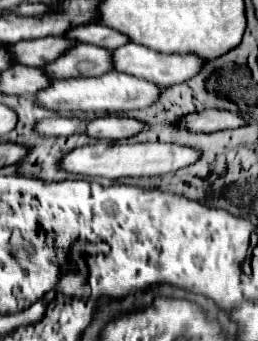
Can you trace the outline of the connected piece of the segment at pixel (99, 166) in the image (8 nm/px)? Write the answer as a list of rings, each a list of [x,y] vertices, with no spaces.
[[[97,143],[73,149],[69,155],[63,157],[61,167],[69,173],[85,175],[85,177],[105,177],[105,179],[119,179],[119,177],[153,177],[153,175],[167,175],[175,173],[177,169],[185,169],[195,165],[201,159],[201,153],[193,147],[183,147],[175,143]]]

